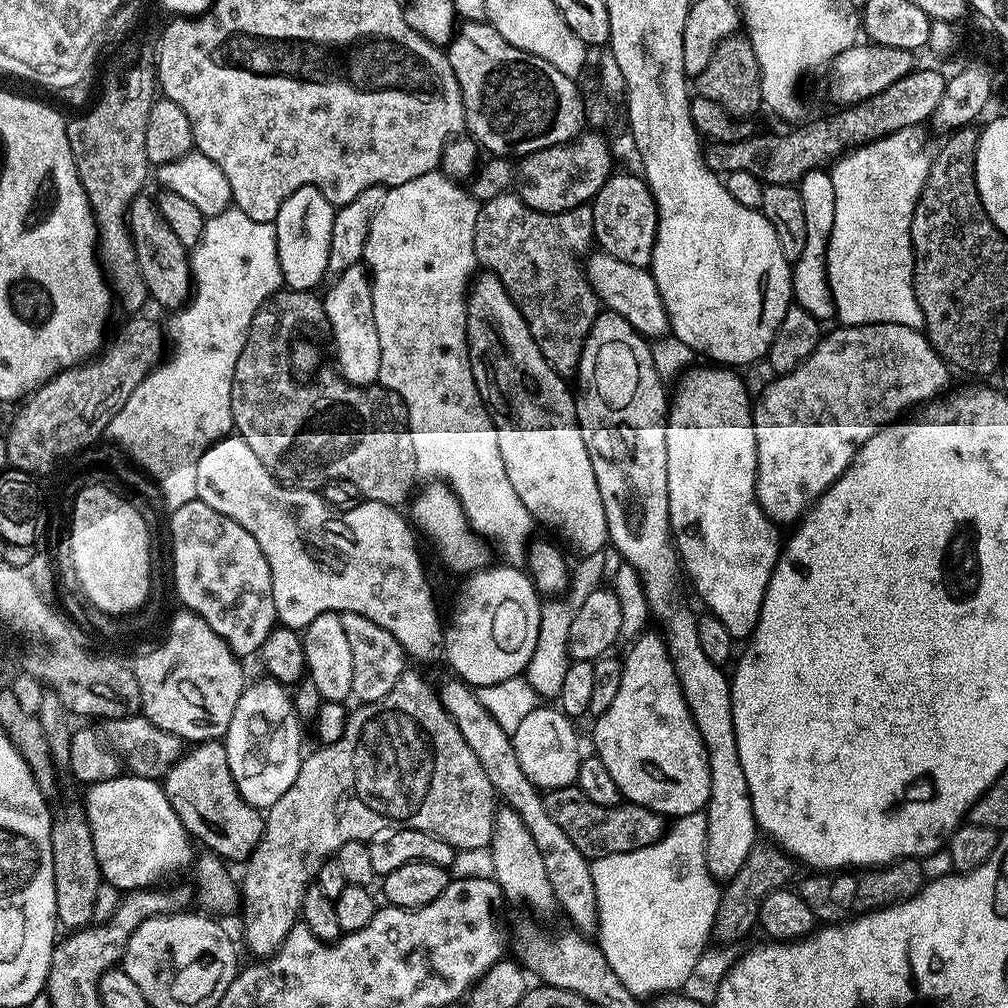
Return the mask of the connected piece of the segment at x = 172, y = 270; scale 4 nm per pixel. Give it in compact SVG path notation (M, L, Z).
M141 194L134 197L132 205L128 207L128 228L132 231L134 250L138 254L138 270L142 270L149 297L153 301L157 300L167 310L184 307L194 287L190 252L182 246L182 242L178 242L174 230L166 226L151 195L148 197L148 194Z

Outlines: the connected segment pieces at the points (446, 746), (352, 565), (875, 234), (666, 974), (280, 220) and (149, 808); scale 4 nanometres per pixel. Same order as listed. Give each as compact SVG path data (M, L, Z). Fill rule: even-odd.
M406 670L394 682L394 690L386 694L386 698L378 698L378 702L360 704L353 707L348 713L348 721L344 727L342 738L333 744L325 744L317 747L317 752L312 752L303 757L298 770L298 778L294 778L294 786L274 802L272 808L267 809L264 816L264 833L258 842L258 846L248 857L244 868L244 881L239 881L238 887L242 893L242 913L244 912L244 944L248 947L248 952L252 958L267 958L274 956L276 951L286 942L286 934L300 920L300 907L302 898L306 890L315 881L316 875L320 873L320 867L336 853L346 842L351 840L363 840L365 842L372 839L374 834L378 834L383 828L409 828L410 830L422 830L434 838L442 838L442 842L449 844L451 848L472 852L475 848L487 849L492 842L492 831L494 830L494 818L498 807L498 797L495 790L490 786L490 778L486 778L486 770L478 766L478 758L474 758L474 750L466 746L466 738L458 734L458 728L446 714L446 710L440 704L440 697L435 687L431 688L418 673Z
M229 434L223 440L216 440L205 450L202 458L198 458L196 499L206 502L206 506L211 506L212 509L218 510L218 514L226 514L226 518L234 518L234 522L238 522L238 526L242 526L246 530L250 530L250 534L254 534L254 542L258 542L258 546L262 546L262 554L266 554L266 562L270 566L274 610L276 611L277 621L283 627L303 630L310 622L313 622L314 618L327 612L362 614L362 618L370 618L370 622L374 622L377 626L382 626L382 630L390 630L390 634L394 634L394 638L398 638L398 642L404 647L405 657L412 659L413 656L416 660L437 659L439 661L441 659L442 645L444 643L442 616L440 620L440 612L436 609L436 600L432 597L432 588L428 585L428 576L424 573L424 564L420 561L420 552L412 542L408 530L408 528L410 529L409 521L405 517L404 521L395 507L382 502L361 499L360 504L354 506L354 510L338 512L324 501L323 495L319 491L286 488L283 484L278 483L270 474L270 470L266 470L266 466L262 466L262 462L258 462L254 450L250 450L250 446L246 446L246 442L242 437L235 434Z
M923 127L903 128L845 151L831 165L834 182L834 226L827 229L828 250L824 265L832 295L834 316L841 325L897 324L923 329L922 306L914 298L912 271L916 255L912 252L912 215L924 189L933 153L928 152L928 140Z
M703 811L679 817L664 837L642 850L610 854L591 861L598 906L598 943L610 970L618 974L622 986L638 998L655 998L666 992L680 992L690 970L709 947L714 918L722 891L706 866L706 822Z
M302 186L282 202L274 221L278 266L284 284L293 292L319 289L320 279L329 275L330 230L334 230L336 208L314 186Z
M121 774L106 782L87 785L84 796L82 815L88 820L88 825L94 838L94 854L98 858L100 874L105 885L119 889L121 893L133 892L139 888L154 888L161 882L163 876L172 876L194 860L192 847L194 841L188 831L182 826L178 814L174 814L174 806L164 793L164 785L160 780L151 780L131 774Z

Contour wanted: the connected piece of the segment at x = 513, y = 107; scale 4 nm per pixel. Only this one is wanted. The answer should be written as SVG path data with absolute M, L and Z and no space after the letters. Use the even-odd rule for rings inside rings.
M484 20L461 23L446 45L446 55L450 70L454 70L454 78L458 78L458 90L462 90L467 135L493 157L523 158L555 144L568 144L585 131L586 100L576 89L577 81L550 66L550 62L526 50L518 50L518 46L510 46L492 24Z

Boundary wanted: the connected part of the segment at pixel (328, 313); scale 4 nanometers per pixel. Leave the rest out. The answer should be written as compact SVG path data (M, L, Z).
M360 264L350 266L350 270L339 273L336 280L328 288L328 293L323 293L324 310L323 319L328 319L332 327L332 348L336 351L334 367L342 379L357 386L372 386L379 381L382 350L378 346L378 330L374 326L374 310L372 309L372 281L365 269Z

